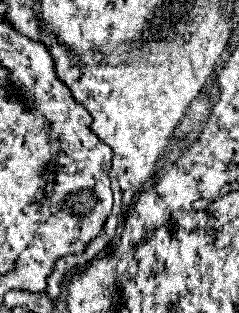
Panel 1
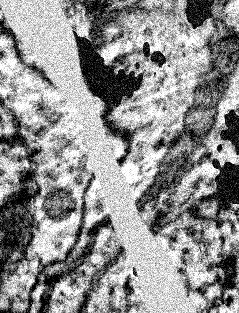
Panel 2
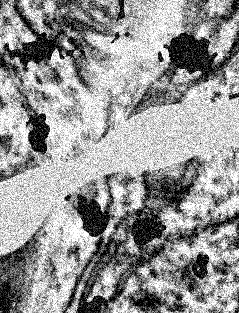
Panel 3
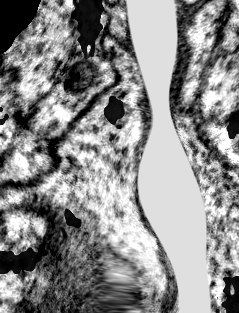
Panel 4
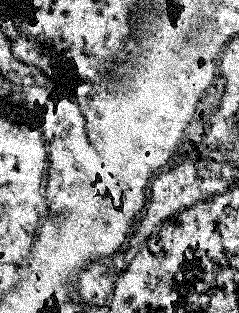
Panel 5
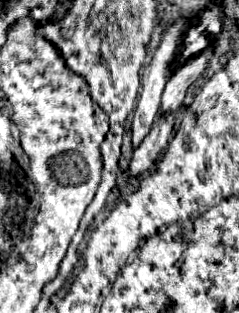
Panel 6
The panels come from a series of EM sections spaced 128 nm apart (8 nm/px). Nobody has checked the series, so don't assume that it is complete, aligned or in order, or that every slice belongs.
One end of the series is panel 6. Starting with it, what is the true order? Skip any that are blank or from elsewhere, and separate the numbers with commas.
6, 3, 2, 1, 5, 4

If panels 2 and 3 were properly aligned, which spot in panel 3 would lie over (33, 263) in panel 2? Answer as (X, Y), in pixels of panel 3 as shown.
(63, 275)

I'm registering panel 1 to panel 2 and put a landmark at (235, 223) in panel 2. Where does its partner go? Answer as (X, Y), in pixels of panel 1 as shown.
(218, 234)

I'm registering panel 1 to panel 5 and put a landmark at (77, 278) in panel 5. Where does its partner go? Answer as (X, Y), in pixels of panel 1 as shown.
(79, 293)

